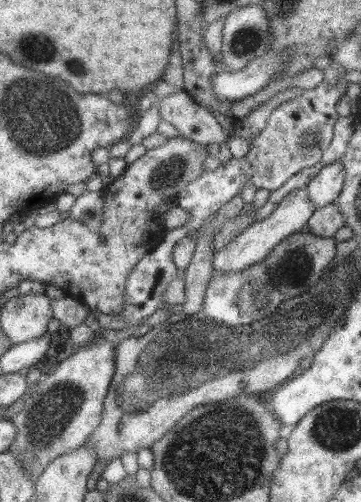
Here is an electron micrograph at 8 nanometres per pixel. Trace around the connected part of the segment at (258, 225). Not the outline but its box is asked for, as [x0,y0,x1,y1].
[213,181,315,273]

